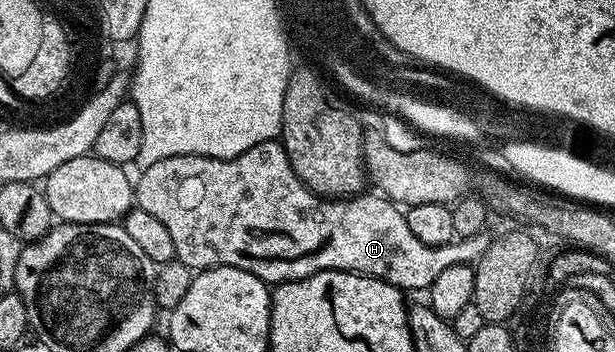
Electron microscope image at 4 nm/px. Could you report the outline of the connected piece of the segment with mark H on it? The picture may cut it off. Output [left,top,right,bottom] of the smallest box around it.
[136,140,492,292]

